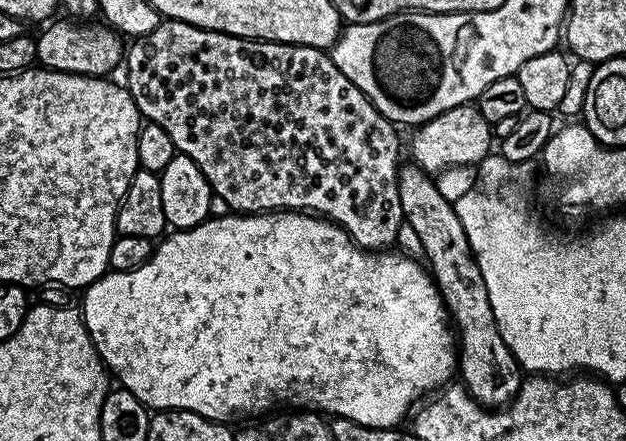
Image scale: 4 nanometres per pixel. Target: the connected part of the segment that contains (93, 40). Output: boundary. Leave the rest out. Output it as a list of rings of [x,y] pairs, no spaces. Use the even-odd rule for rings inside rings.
[[[95,21],[55,22],[48,22],[42,28],[44,31],[35,39],[35,57],[40,68],[74,75],[107,77],[112,74],[110,71],[118,63],[120,66],[124,62],[125,43],[118,31],[113,31],[110,27]]]

